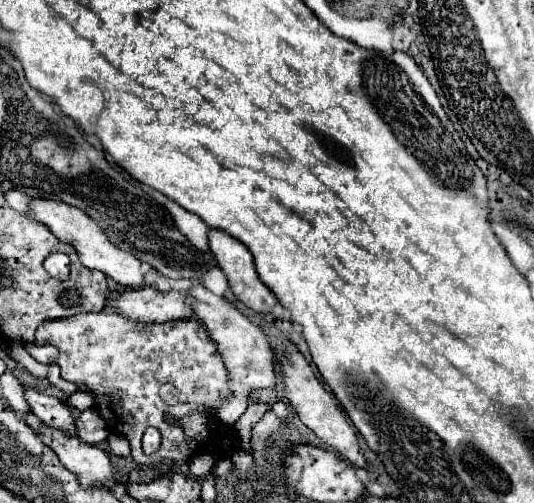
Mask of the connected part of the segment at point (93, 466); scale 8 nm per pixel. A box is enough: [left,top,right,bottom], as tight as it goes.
[39,427,117,487]

